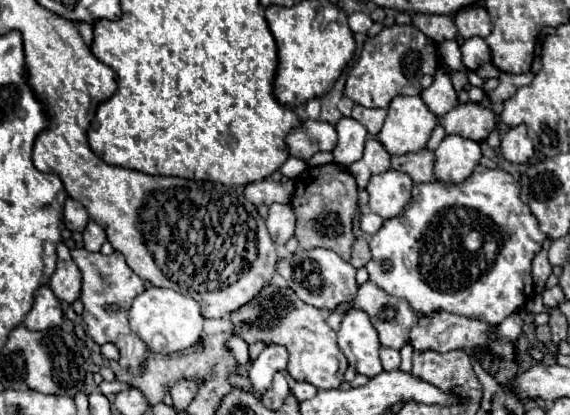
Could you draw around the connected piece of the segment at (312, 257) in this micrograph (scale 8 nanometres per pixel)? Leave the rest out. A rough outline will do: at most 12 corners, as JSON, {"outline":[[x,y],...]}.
{"outline":[[326,248],[278,262],[302,302],[352,304],[356,268]]}

